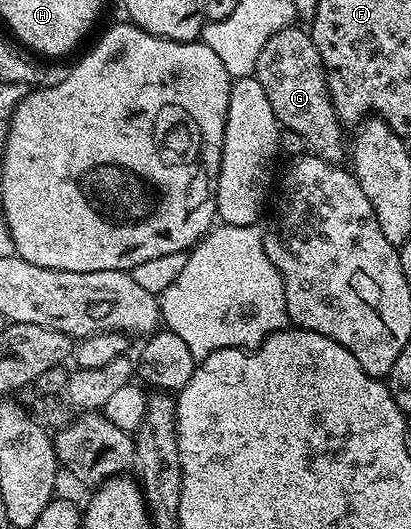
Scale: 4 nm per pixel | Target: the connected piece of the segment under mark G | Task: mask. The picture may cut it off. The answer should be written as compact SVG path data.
M293 26L274 34L266 42L266 46L262 46L262 54L258 54L258 66L254 75L258 82L262 82L266 98L270 98L270 110L274 110L281 129L301 135L311 155L340 162L346 156L345 129L328 96L328 83L318 46L314 46L311 35L302 29L304 28Z

